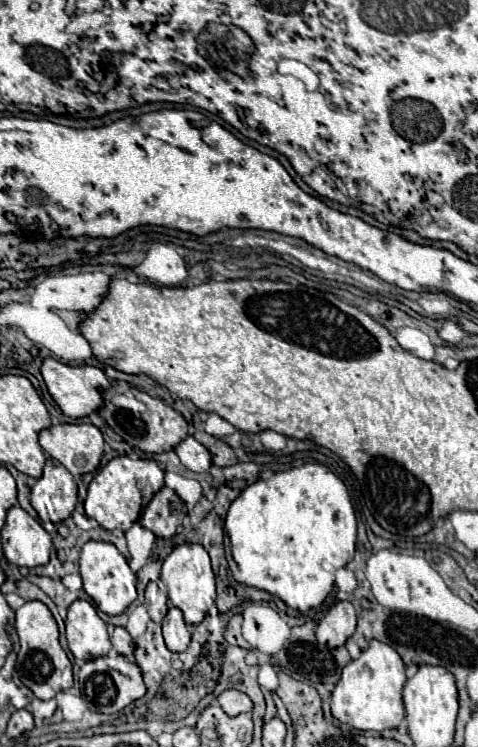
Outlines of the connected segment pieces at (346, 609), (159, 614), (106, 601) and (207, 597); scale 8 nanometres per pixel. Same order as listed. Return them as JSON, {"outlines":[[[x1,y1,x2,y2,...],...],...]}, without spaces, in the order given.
{"outlines":[[[338,601,334,609,316,627,316,637,320,643,326,643,330,649,342,647,346,639,356,629,356,609,350,601]],[[150,582,145,589,146,609,154,623,160,623,168,611,167,594,161,591,155,582]],[[88,541,82,547,80,553,79,573,84,581,84,591,92,597,92,601,96,603,96,607,106,613,106,615,120,615,126,611,126,607,136,599,136,575,134,571,128,567,128,561,124,555,120,555,120,551,112,545,112,543,104,543,104,541]],[[184,543,184,545,174,547,174,551,164,559,160,579,168,589,170,603,184,613,184,619,190,625,198,625,206,617,210,607,214,605,214,599,216,599,214,573,210,567,210,557,202,545]]]}

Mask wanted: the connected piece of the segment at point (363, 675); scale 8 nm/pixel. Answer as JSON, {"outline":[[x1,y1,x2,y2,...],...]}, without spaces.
{"outline":[[370,641,370,647,362,651,358,659,348,663,342,671,340,681,336,683,336,689,332,691,332,715,344,725,350,725,358,731,384,731,384,729,394,729,402,723,406,717,404,703,402,703,402,687,406,683,406,665,402,657,386,643,380,641]]}

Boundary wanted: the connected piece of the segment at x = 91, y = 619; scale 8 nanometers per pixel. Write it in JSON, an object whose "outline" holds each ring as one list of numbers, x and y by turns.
{"outline":[[80,599,68,609,66,639,72,655,80,661,92,661,96,657,108,655,112,649,106,623,98,617,96,607]]}

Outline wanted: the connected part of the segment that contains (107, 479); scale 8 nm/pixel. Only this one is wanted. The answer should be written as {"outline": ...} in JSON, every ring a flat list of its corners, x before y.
{"outline":[[114,457,100,473,92,479,88,487,88,497,84,501,86,515,96,519,104,529,120,529,128,531,138,519,142,509,150,503,150,499,164,487,164,471,152,459,132,461,128,457]]}

